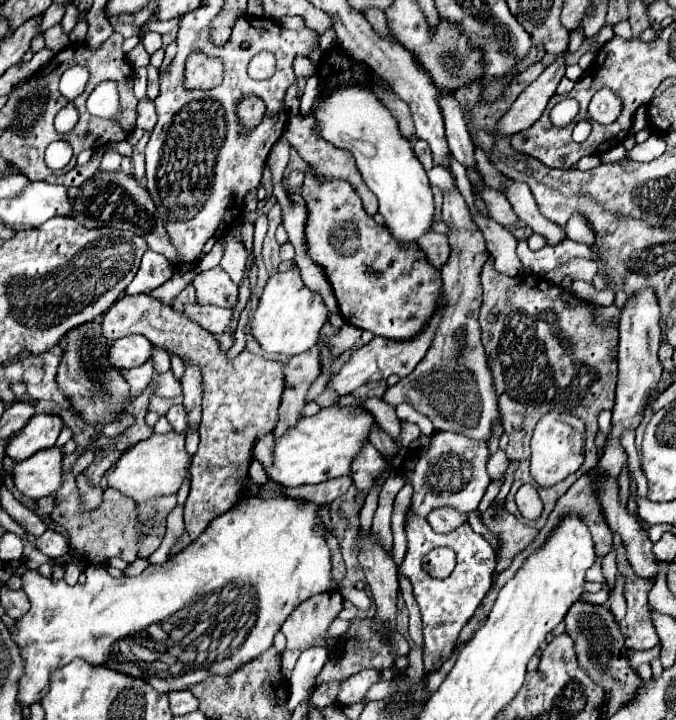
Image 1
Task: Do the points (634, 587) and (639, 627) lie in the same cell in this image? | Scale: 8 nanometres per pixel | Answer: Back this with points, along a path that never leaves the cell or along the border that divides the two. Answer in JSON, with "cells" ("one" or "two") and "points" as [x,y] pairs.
{"cells":"one","points":[[631,602]]}

